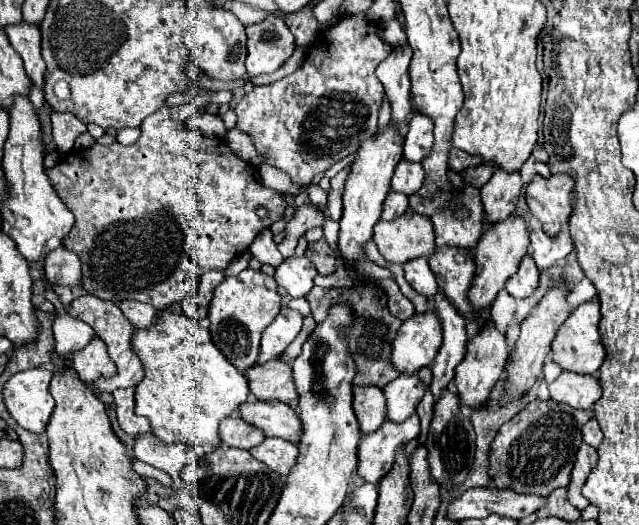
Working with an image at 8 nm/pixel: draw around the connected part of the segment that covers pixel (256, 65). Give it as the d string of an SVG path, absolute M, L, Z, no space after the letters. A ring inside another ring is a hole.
M268 16L260 24L246 26L248 76L276 72L294 52L294 36L280 16Z

